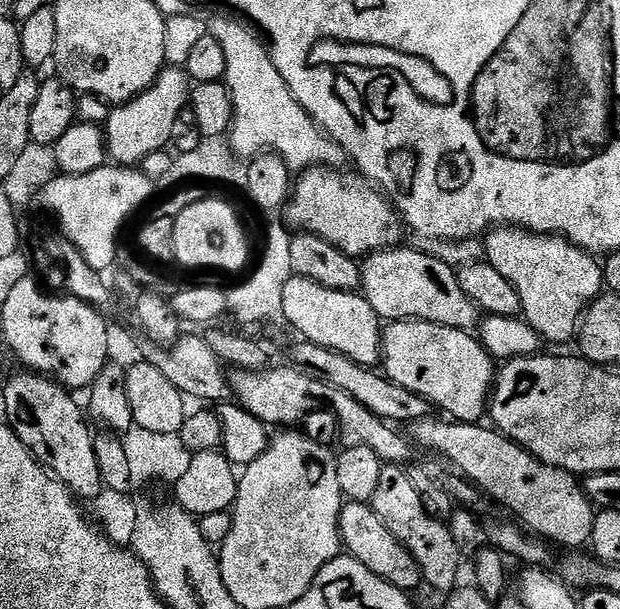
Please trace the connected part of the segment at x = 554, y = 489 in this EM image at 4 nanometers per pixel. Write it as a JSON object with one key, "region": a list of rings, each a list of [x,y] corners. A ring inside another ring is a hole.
{"region":[[[447,418],[431,419],[412,421],[410,439],[416,445],[444,452],[476,488],[504,504],[524,529],[552,545],[564,544],[567,548],[579,548],[590,541],[597,512],[572,473],[541,462],[494,427],[482,428],[484,425],[479,422],[461,424]]]}

